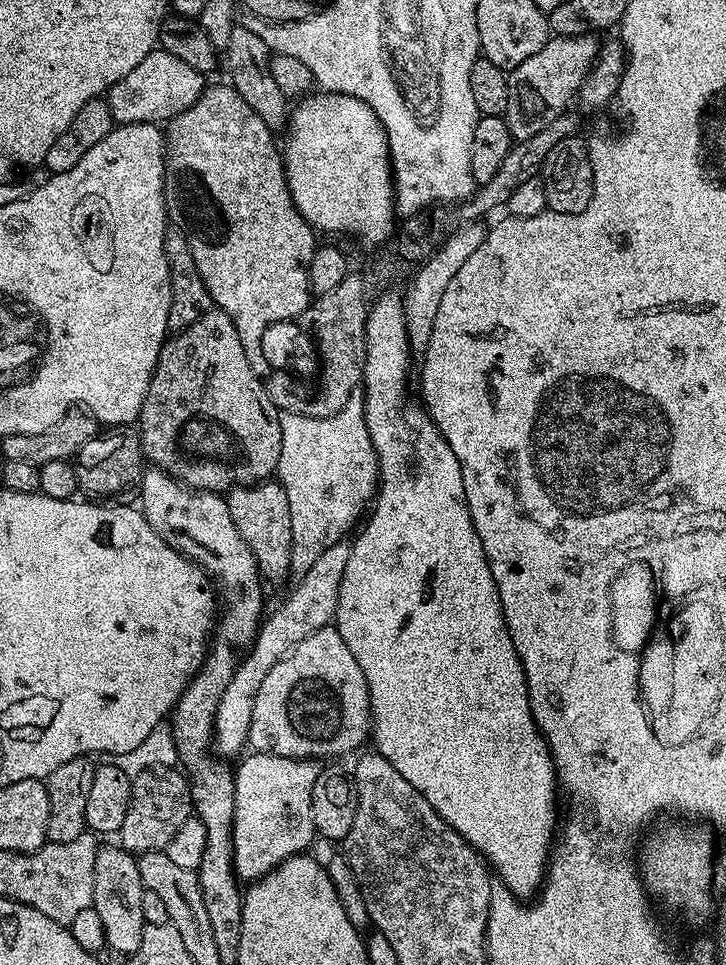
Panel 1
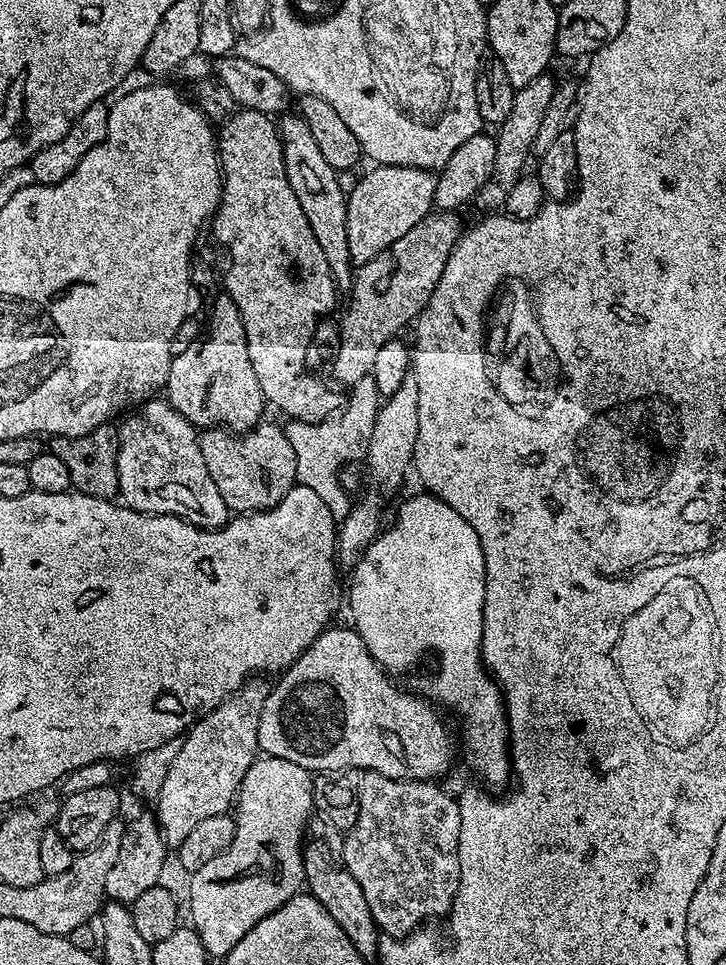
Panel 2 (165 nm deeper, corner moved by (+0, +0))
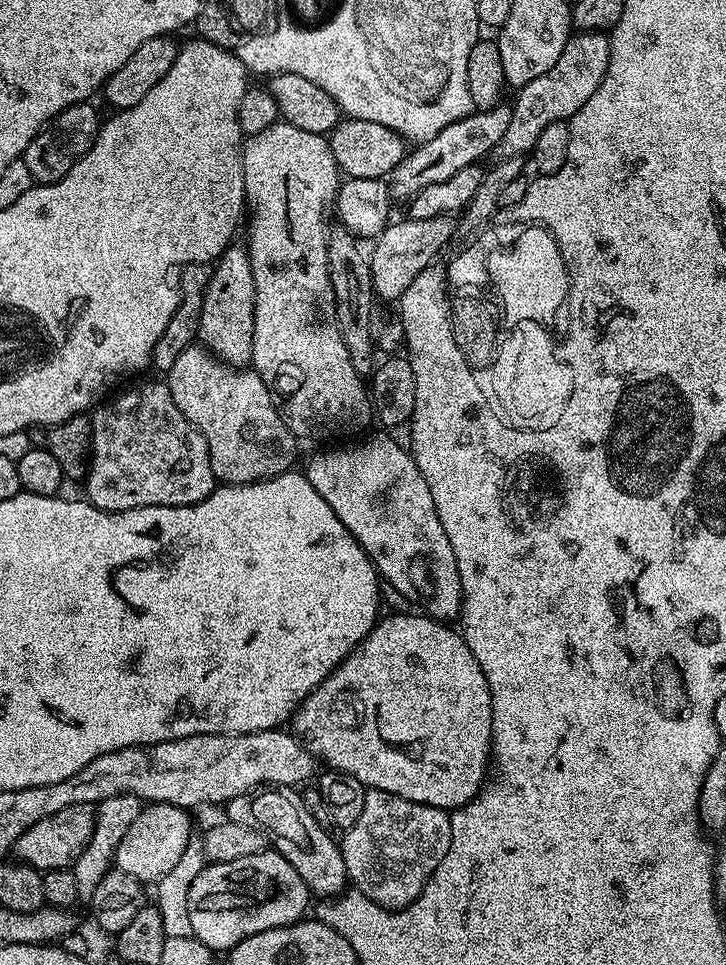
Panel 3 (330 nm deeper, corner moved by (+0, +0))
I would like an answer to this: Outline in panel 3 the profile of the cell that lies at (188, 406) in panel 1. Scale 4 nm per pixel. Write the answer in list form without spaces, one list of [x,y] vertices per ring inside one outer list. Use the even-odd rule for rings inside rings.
[[[233,242],[211,265],[198,333],[203,347],[233,366],[247,365],[252,358],[255,293],[254,270],[250,266],[247,247],[243,243]]]

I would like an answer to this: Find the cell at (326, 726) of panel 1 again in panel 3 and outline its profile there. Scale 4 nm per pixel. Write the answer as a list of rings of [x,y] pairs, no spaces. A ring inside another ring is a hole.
[[[427,614],[419,615],[420,616],[385,615],[383,618],[377,620],[376,625],[372,627],[370,634],[364,639],[364,641],[362,641],[362,643],[359,644],[358,647],[356,647],[356,649],[354,649],[353,652],[351,652],[351,654],[349,654],[347,658],[345,658],[345,660],[343,660],[338,667],[336,667],[336,669],[334,669],[331,674],[309,694],[307,698],[305,698],[303,704],[296,709],[296,715],[293,716],[290,721],[290,728],[294,735],[297,736],[306,747],[308,747],[313,756],[319,758],[323,763],[325,760],[325,762],[328,763],[325,765],[327,765],[329,769],[337,772],[345,772],[354,778],[358,778],[358,782],[362,782],[365,789],[371,790],[377,788],[386,794],[394,794],[398,798],[406,798],[410,802],[418,802],[419,804],[434,806],[435,808],[442,808],[445,810],[455,810],[462,806],[466,806],[475,798],[475,796],[480,795],[482,789],[485,787],[486,781],[489,779],[489,777],[487,778],[488,764],[490,768],[490,761],[494,756],[494,749],[492,746],[492,699],[490,698],[490,686],[486,682],[486,674],[482,674],[482,666],[478,666],[478,658],[474,658],[474,654],[470,654],[470,646],[466,646],[463,635],[461,635],[459,631],[454,632],[450,629],[452,627],[447,626],[445,623],[442,623],[439,620],[433,620],[432,617]]]

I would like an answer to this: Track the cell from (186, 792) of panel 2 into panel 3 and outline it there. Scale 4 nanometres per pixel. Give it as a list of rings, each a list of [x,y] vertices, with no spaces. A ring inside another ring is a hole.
[[[149,803],[139,814],[136,821],[130,826],[130,830],[126,830],[126,834],[122,834],[122,840],[118,842],[114,864],[119,871],[127,876],[132,876],[135,880],[141,882],[159,882],[160,879],[169,872],[174,866],[174,862],[178,862],[178,858],[182,854],[182,850],[190,842],[188,836],[188,820],[185,809],[178,808],[174,804],[158,804]]]

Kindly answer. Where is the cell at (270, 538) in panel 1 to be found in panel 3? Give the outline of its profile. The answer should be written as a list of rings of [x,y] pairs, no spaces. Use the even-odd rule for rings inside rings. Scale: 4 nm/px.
[[[191,346],[182,350],[182,354],[175,359],[174,366],[166,373],[166,383],[178,410],[182,410],[182,414],[186,414],[188,421],[200,431],[202,438],[206,438],[210,470],[220,484],[253,484],[259,480],[268,480],[293,467],[297,437],[286,426],[270,390],[254,370],[241,370],[212,355],[203,346]]]

